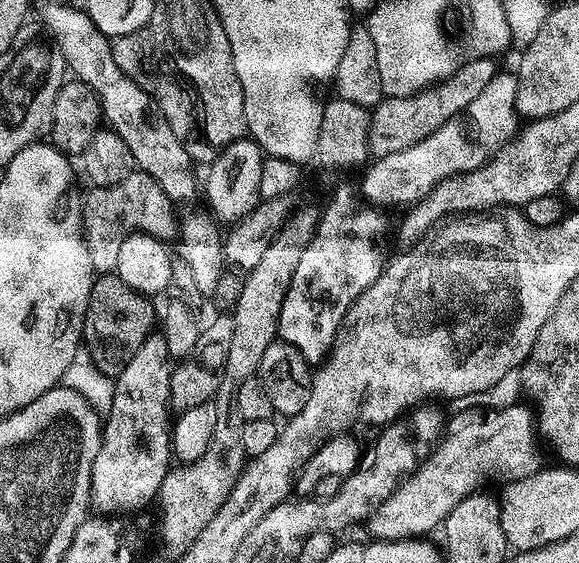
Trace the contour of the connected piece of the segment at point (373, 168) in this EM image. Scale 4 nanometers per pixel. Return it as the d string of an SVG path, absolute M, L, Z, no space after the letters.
M499 72L493 77L491 84L487 84L487 88L483 88L483 92L475 96L471 112L458 114L451 121L445 122L437 131L419 140L419 144L411 144L411 148L403 148L403 152L391 152L374 157L364 167L365 179L359 182L360 193L378 208L386 208L385 206L408 208L415 202L422 202L441 182L460 174L470 174L487 165L509 142L517 138L519 134L517 122L519 123L516 77L512 73Z

